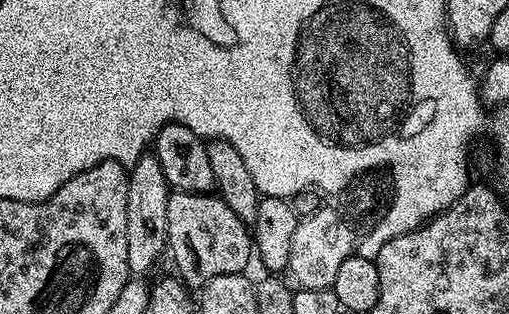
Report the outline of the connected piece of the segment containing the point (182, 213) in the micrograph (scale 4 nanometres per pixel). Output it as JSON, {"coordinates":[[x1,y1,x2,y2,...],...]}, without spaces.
{"coordinates":[[172,190,169,197,169,229,167,230,167,245,169,248,169,259,175,262,178,278,182,279,188,288,198,289,203,287,209,281,213,281,213,277,221,277,222,275,238,275,246,272,247,266,250,265,251,259,253,263,253,235,249,230,248,224,241,221,241,217,237,217,237,213,233,213,233,209,229,209,229,205,225,205,225,201,219,198,215,193,193,193,192,191]]}

